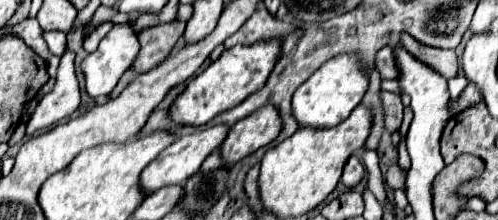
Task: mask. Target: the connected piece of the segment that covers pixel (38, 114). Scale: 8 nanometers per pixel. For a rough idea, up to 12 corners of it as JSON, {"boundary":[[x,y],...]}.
{"boundary":[[75,52],[61,56],[55,88],[27,122],[27,136],[71,116],[81,102]]}

